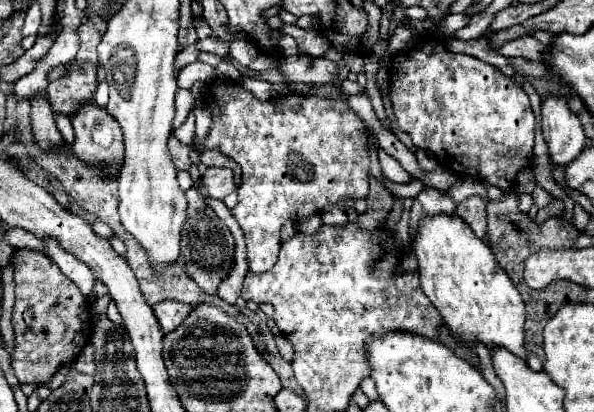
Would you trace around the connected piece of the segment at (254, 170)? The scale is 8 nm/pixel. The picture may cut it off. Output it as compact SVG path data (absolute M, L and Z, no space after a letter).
M213 82L207 88L207 106L213 114L211 132L203 150L217 148L233 158L243 170L243 182L237 190L239 204L231 210L247 240L247 262L255 274L267 272L277 262L279 230L287 220L307 220L325 212L329 206L345 208L347 200L365 200L369 194L369 148L363 120L339 98L317 98L303 94L285 94L267 102L255 98L249 90Z

